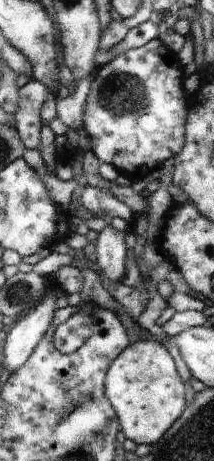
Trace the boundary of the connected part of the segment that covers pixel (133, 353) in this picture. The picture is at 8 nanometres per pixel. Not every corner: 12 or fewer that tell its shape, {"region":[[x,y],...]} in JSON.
{"region":[[142,339],[109,367],[126,439],[156,444],[184,413],[164,346]]}

